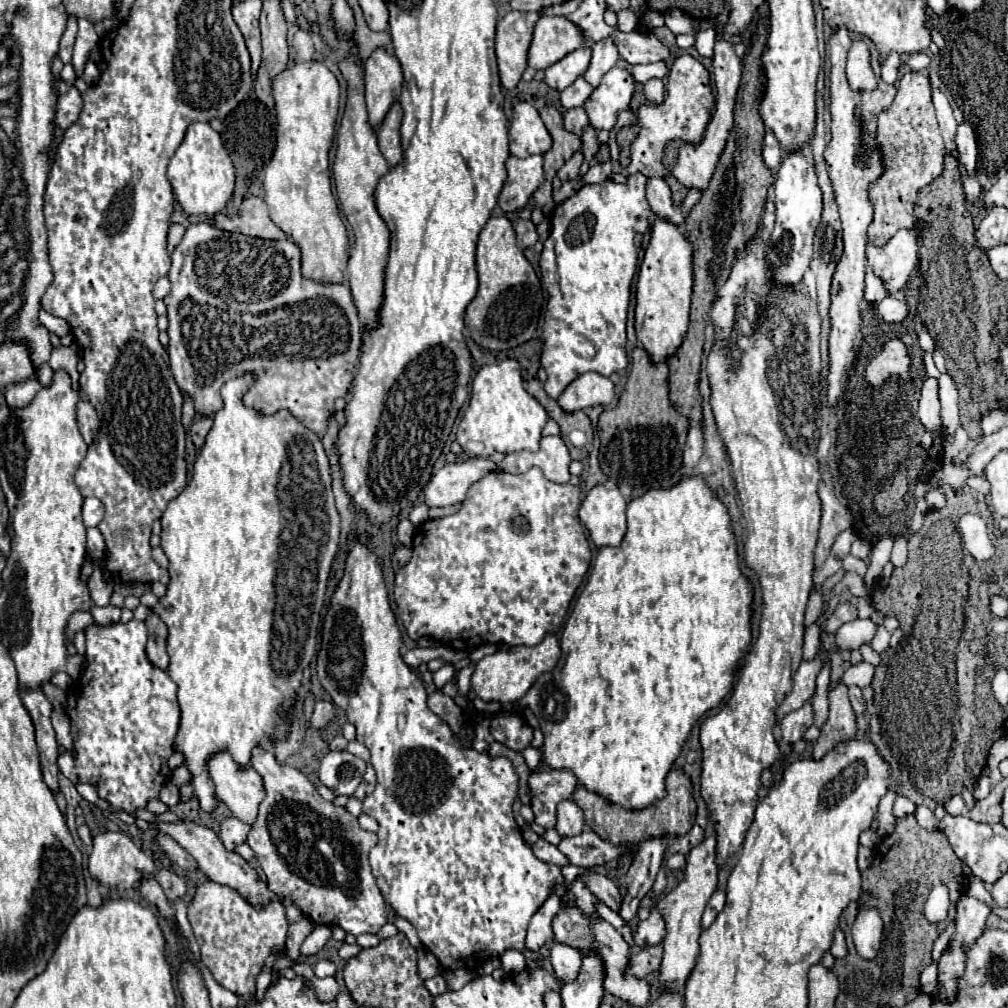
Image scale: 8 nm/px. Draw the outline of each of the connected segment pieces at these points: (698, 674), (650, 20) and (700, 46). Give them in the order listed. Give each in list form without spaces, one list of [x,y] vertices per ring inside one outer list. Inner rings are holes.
[[[687,477],[687,479],[683,479],[679,485],[675,485],[675,487],[669,489],[669,491],[657,491],[657,489],[653,489],[653,491],[647,491],[643,497],[631,501],[631,503],[627,505],[627,533],[625,533],[623,543],[621,543],[619,547],[603,547],[603,549],[599,551],[599,555],[596,555],[589,574],[587,583],[585,583],[585,587],[583,587],[583,591],[581,591],[577,603],[575,603],[575,607],[573,607],[573,611],[571,611],[567,623],[565,623],[565,629],[563,629],[563,635],[561,635],[561,659],[559,659],[557,667],[553,669],[553,679],[549,679],[549,681],[543,679],[543,683],[539,683],[539,685],[533,683],[533,687],[531,687],[531,689],[527,691],[527,695],[523,697],[523,705],[527,705],[527,707],[535,713],[535,717],[539,719],[539,727],[541,727],[541,731],[543,731],[543,735],[545,735],[545,743],[543,743],[543,761],[545,761],[551,769],[569,769],[569,771],[577,777],[577,783],[583,785],[587,791],[593,791],[593,793],[601,795],[605,801],[609,801],[609,803],[613,803],[613,805],[619,805],[619,807],[623,807],[623,809],[639,811],[639,809],[643,809],[643,807],[649,807],[651,803],[655,803],[657,799],[661,799],[661,797],[665,795],[665,777],[667,777],[671,765],[675,763],[677,755],[681,753],[681,749],[683,749],[683,745],[685,745],[685,741],[687,741],[687,737],[689,737],[693,725],[697,723],[697,719],[699,719],[703,713],[707,713],[709,709],[717,707],[717,705],[723,701],[723,697],[731,691],[731,685],[733,685],[733,667],[737,665],[737,661],[741,659],[741,655],[745,653],[745,649],[747,649],[747,645],[749,645],[749,641],[751,641],[751,629],[749,629],[749,619],[751,619],[751,607],[749,607],[749,603],[751,603],[751,599],[753,599],[753,597],[751,597],[751,585],[745,581],[745,577],[743,577],[741,571],[739,571],[737,545],[735,545],[733,531],[731,531],[731,523],[729,523],[727,509],[725,509],[725,505],[723,505],[719,499],[715,499],[715,493],[713,493],[711,487],[703,481],[703,477]]]
[[[647,11],[645,17],[641,19],[643,31],[653,29],[653,27],[661,27],[661,25],[663,25],[663,15],[659,15],[659,13],[655,13],[655,11]]]
[[[713,29],[699,31],[699,33],[697,33],[697,45],[695,45],[695,49],[699,51],[699,55],[711,59],[711,55],[713,55],[713,45],[715,45],[715,31],[713,31]]]

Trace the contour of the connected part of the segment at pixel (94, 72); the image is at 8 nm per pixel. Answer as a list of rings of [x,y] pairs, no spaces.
[[[87,61],[85,63],[85,69],[83,69],[83,79],[87,85],[95,85],[99,81],[99,69],[93,61]]]

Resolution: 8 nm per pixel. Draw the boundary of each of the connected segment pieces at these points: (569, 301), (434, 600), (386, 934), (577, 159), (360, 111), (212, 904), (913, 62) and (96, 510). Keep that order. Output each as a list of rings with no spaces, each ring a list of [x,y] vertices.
[[[635,173],[627,183],[619,185],[611,179],[603,183],[583,185],[573,197],[565,203],[559,203],[551,215],[551,239],[555,241],[553,251],[549,249],[549,239],[543,245],[541,253],[541,281],[549,293],[547,315],[543,323],[543,343],[541,367],[547,371],[545,391],[551,399],[557,399],[563,389],[581,373],[595,371],[603,377],[619,373],[627,367],[625,353],[625,321],[629,309],[631,279],[637,271],[637,247],[635,233],[647,233],[651,209],[645,197],[647,177]]]
[[[531,467],[527,473],[519,473],[519,475],[511,475],[505,471],[489,471],[487,475],[483,475],[483,479],[479,479],[479,483],[471,485],[471,491],[467,491],[467,499],[463,503],[463,509],[459,509],[455,515],[447,515],[441,519],[431,519],[421,523],[415,529],[413,535],[413,557],[407,565],[403,565],[397,575],[395,575],[395,601],[399,605],[399,615],[403,621],[403,627],[407,629],[407,635],[411,639],[421,639],[421,637],[431,637],[433,641],[437,641],[443,647],[449,649],[457,649],[457,651],[475,651],[477,647],[481,647],[481,643],[507,643],[511,647],[517,645],[535,645],[541,643],[545,639],[545,635],[549,633],[557,633],[557,629],[561,627],[569,603],[577,591],[577,587],[581,585],[589,563],[591,563],[591,549],[587,543],[587,537],[581,529],[577,511],[581,505],[581,491],[579,487],[571,485],[571,483],[553,483],[547,481],[545,475],[539,471],[539,467]]]
[[[387,906],[387,908],[389,913],[388,922],[384,926],[382,926],[377,933],[377,936],[381,940],[389,938],[389,937],[393,937],[398,933],[398,929],[395,927],[395,925],[393,925],[395,912],[393,911],[393,909],[390,909],[391,908],[390,906]]]
[[[577,151],[569,161],[565,161],[565,165],[559,169],[559,179],[561,181],[571,181],[579,177],[579,167],[583,163],[583,153]]]
[[[355,51],[351,53],[349,59],[339,63],[339,69],[347,79],[349,99],[337,135],[337,157],[333,163],[333,179],[341,211],[347,217],[355,235],[355,243],[349,251],[345,279],[349,279],[355,307],[359,311],[359,321],[363,323],[365,329],[375,329],[379,325],[379,307],[383,305],[385,267],[389,257],[389,229],[377,211],[375,187],[379,179],[389,171],[389,165],[377,147],[375,131],[367,123],[367,109],[363,99],[363,69],[361,65],[355,63]]]
[[[205,881],[197,887],[195,897],[189,903],[189,923],[195,941],[199,943],[201,961],[211,971],[213,979],[247,1001],[255,993],[255,981],[265,965],[265,959],[271,953],[281,955],[285,949],[287,917],[283,903],[251,907],[251,903],[247,903],[247,899],[243,899],[243,895],[235,889],[215,881]]]
[[[919,53],[919,55],[909,55],[907,57],[907,65],[911,67],[911,69],[927,69],[929,67],[929,63],[931,63],[931,59],[929,59],[929,55],[927,53]]]
[[[85,497],[83,501],[83,523],[85,527],[97,527],[103,519],[103,503],[95,497]]]

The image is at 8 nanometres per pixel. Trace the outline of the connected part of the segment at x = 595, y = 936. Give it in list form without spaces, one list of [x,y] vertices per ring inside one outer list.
[[[563,905],[559,909],[559,913],[553,917],[553,933],[559,943],[567,943],[569,947],[575,947],[581,953],[595,951],[599,955],[599,959],[603,959],[603,971],[605,971],[603,987],[605,987],[605,991],[609,991],[611,995],[615,995],[631,1005],[637,1005],[637,1007],[647,1005],[651,987],[645,979],[637,979],[637,977],[625,973],[627,961],[629,961],[629,945],[613,925],[609,925],[605,919],[601,919],[597,915],[587,915],[585,911],[579,911],[579,907]]]

